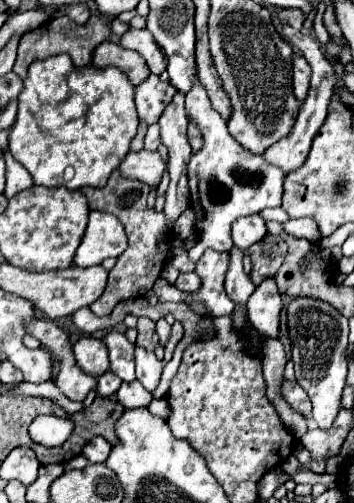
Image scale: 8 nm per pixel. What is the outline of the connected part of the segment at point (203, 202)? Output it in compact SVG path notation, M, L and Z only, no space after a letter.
M196 83L186 95L186 117L200 127L204 145L192 153L188 163L188 187L190 205L196 213L196 245L188 249L192 261L198 261L206 249L230 251L234 247L230 239L230 227L238 217L260 213L268 207L280 207L282 203L282 181L284 171L272 163L264 163L262 155L246 151L228 133L224 119L212 109L206 89Z

